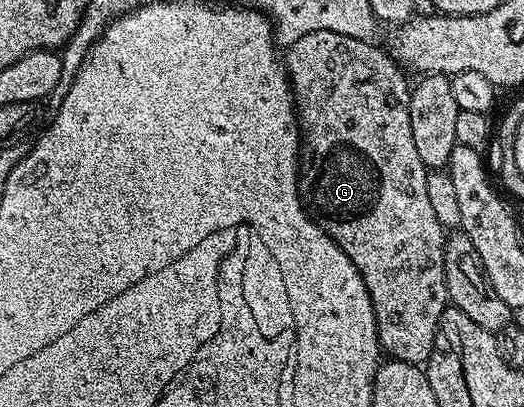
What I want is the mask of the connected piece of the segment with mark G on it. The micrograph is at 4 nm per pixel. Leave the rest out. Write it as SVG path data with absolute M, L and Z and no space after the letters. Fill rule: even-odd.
M310 32L298 40L294 40L292 46L287 47L283 55L282 65L288 75L288 83L292 86L292 96L296 103L298 126L302 131L302 157L300 160L300 197L317 224L350 256L354 268L362 276L366 284L366 292L370 294L370 300L374 306L376 317L376 331L380 341L380 349L389 359L397 362L405 362L411 366L423 367L428 358L434 352L434 336L438 328L438 320L442 312L447 310L448 289L446 288L446 276L444 275L444 240L446 231L442 224L438 224L438 216L434 216L434 208L430 205L430 196L426 193L429 171L424 169L422 159L418 157L418 151L414 149L414 136L410 132L410 89L409 75L401 68L400 64L389 54L387 49L375 46L375 41L367 38L355 38L354 36L342 36L342 32Z

